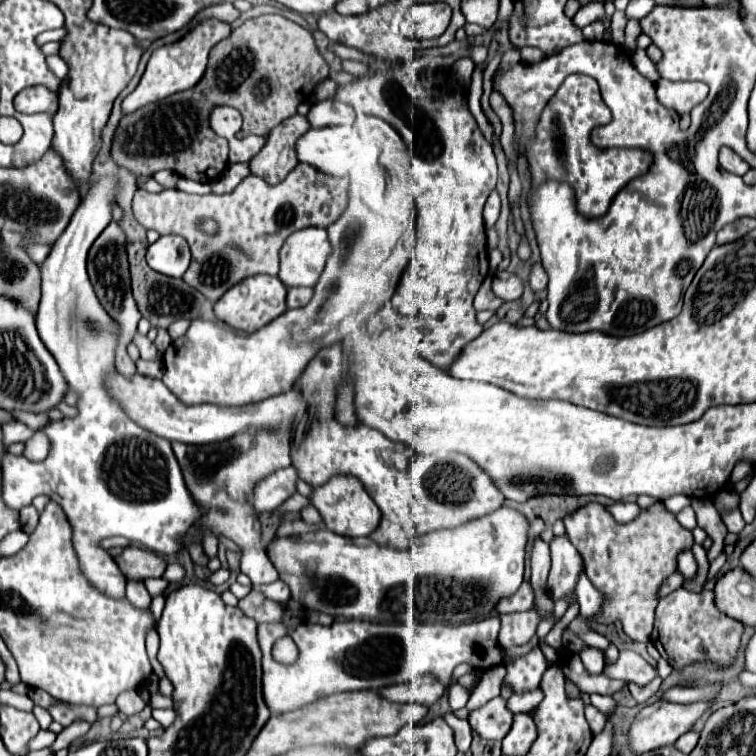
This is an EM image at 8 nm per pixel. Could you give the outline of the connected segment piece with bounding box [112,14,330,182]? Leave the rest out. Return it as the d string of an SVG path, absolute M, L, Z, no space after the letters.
M280 14L250 18L212 48L208 68L194 88L124 116L114 138L112 156L136 176L172 170L190 180L214 182L228 166L228 140L210 128L210 112L214 108L234 106L242 114L244 124L236 138L250 134L268 136L284 118L296 114L300 96L302 102L308 100L316 84L328 76L330 66L322 58L310 30Z

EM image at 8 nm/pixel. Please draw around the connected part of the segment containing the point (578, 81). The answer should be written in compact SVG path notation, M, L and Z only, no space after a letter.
M570 74L558 92L544 106L536 124L534 136L524 146L524 156L530 166L532 184L540 186L544 180L558 180L572 186L576 208L584 218L600 218L608 212L614 196L642 172L650 170L652 156L640 148L596 148L590 142L590 132L596 126L608 124L612 114L602 100L598 82L590 76Z

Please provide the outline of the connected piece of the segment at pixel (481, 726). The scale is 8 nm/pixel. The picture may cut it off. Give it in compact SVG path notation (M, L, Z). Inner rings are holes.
M494 698L482 708L470 712L468 722L472 730L484 740L502 740L512 726L512 714L506 708L504 698Z

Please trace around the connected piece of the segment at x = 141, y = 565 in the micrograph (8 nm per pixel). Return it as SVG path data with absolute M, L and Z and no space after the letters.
M136 546L124 548L124 552L114 560L128 580L160 578L162 572L166 570L166 562L162 560L162 556Z

